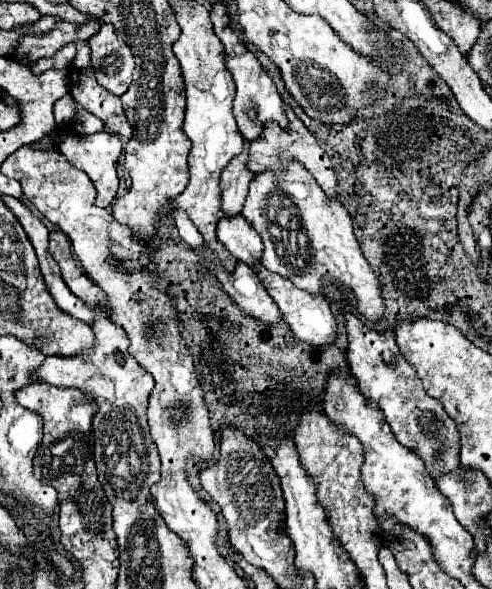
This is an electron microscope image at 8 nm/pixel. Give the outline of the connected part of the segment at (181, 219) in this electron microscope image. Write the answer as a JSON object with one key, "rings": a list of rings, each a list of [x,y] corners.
{"rings":[[[174,214],[174,222],[176,222],[176,228],[180,232],[180,238],[188,246],[200,246],[200,242],[204,242],[200,238],[200,232],[196,230],[196,226],[192,226],[192,222],[188,222],[188,216],[186,214]]]}

